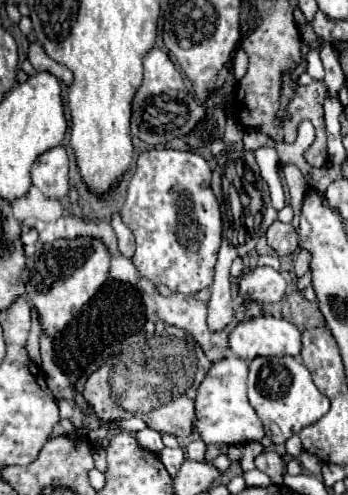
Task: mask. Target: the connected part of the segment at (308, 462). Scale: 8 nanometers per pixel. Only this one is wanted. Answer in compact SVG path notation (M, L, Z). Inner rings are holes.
M303 451L298 458L302 468L310 474L318 475L321 473L322 462L316 455Z

